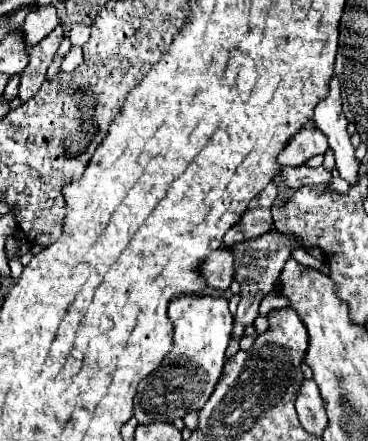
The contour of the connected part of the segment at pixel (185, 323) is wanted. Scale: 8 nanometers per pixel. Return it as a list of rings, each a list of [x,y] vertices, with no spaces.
[[[184,295],[168,303],[168,319],[174,327],[174,345],[170,355],[162,361],[160,371],[148,377],[150,385],[138,385],[134,397],[134,417],[138,423],[174,421],[186,411],[200,411],[216,387],[216,379],[224,367],[226,347],[232,337],[234,317],[228,311],[224,297]]]

